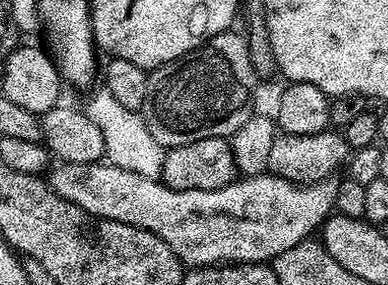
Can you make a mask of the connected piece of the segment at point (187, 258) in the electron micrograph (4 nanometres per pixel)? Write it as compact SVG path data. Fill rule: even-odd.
M111 162L57 163L46 178L49 189L69 203L97 217L122 221L162 238L187 267L219 263L265 263L311 237L333 213L339 179L331 176L308 185L295 184L273 172L241 177L218 190L174 191L163 181L126 170Z

